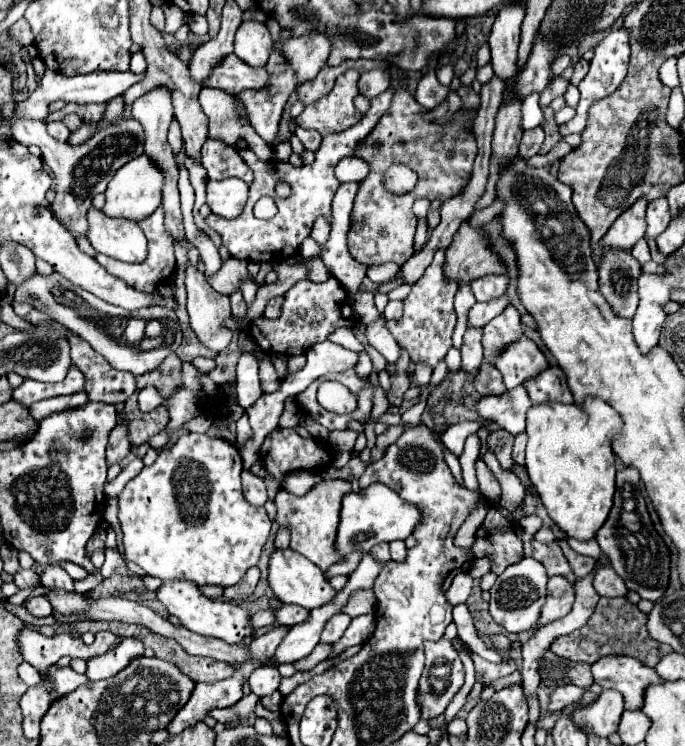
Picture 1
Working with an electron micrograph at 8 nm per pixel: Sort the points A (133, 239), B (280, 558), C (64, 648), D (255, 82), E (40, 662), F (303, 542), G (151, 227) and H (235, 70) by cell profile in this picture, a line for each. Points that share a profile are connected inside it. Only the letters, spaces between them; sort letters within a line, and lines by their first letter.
A
B
C E
D H
F
G

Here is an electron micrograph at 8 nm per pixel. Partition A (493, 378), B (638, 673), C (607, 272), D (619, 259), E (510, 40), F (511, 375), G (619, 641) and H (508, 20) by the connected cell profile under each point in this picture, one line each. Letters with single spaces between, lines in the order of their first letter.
A
B
C D
E H
F
G

